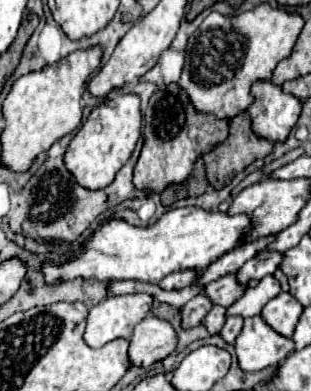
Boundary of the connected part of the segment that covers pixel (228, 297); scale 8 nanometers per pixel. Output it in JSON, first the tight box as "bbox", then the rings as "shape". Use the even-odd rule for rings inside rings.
{"bbox":[204,274,246,308],"shape":[[[228,274],[228,276],[224,276],[224,278],[220,278],[220,280],[212,282],[212,284],[208,284],[204,288],[204,296],[208,296],[214,304],[220,304],[220,306],[228,308],[230,304],[234,304],[234,300],[238,300],[238,296],[242,296],[244,290],[246,288],[242,288],[236,282],[234,274]]]}

